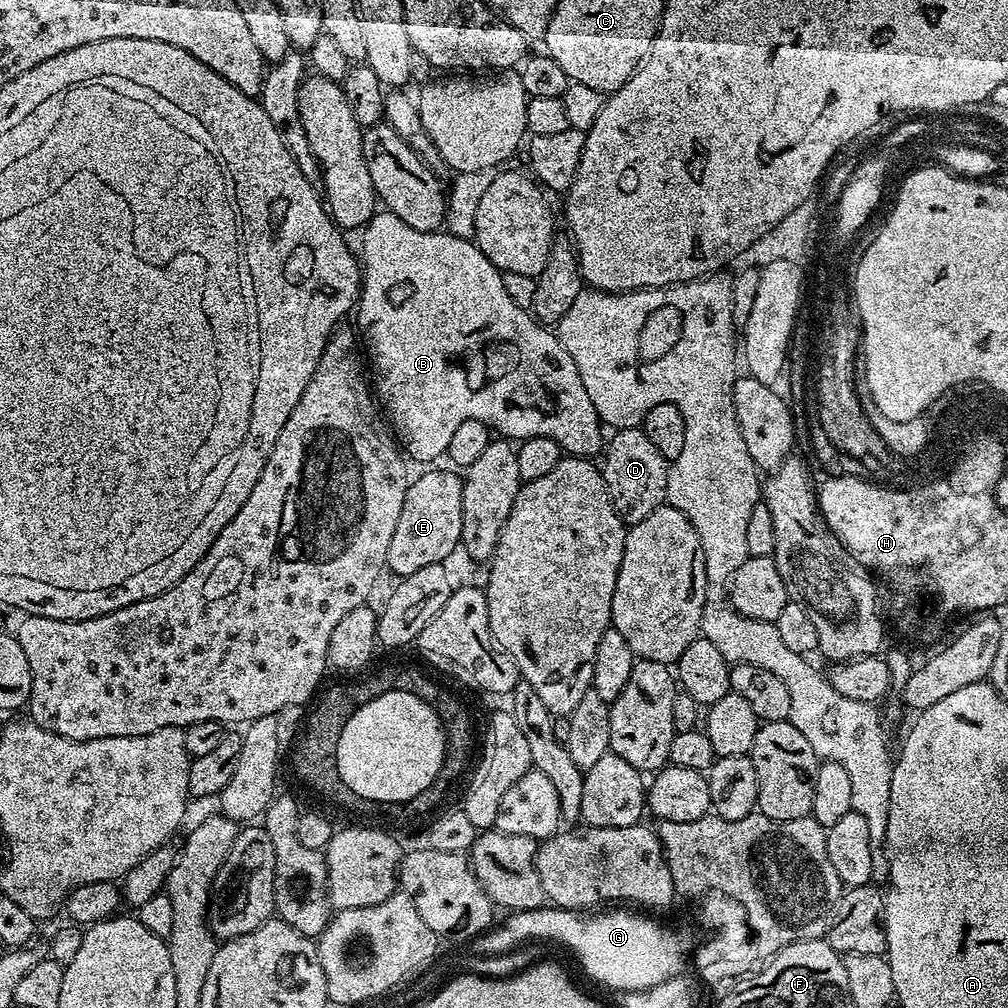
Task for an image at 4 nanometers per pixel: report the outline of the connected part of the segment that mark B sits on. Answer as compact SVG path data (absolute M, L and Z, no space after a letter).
M387 210L377 211L371 222L364 225L362 235L364 241L361 242L360 248L358 247L358 256L362 261L362 279L360 299L354 312L357 324L355 327L362 333L362 344L370 361L370 376L374 381L375 399L409 461L417 460L418 463L424 464L420 466L428 466L431 465L428 464L431 460L436 460L439 456L443 457L450 446L450 437L453 436L454 429L462 426L462 422L467 420L482 422L493 433L512 442L523 442L537 436L558 442L561 450L569 456L596 458L601 455L606 444L606 436L600 433L602 431L600 416L594 410L594 402L590 402L590 394L586 394L586 386L582 386L582 374L578 374L578 366L574 366L574 358L566 354L566 346L562 346L562 342L551 327L541 324L529 309L517 306L511 300L510 294L506 294L506 286L502 286L500 269L492 265L490 258L482 254L482 250L475 242L462 236L454 236L447 230L438 232L414 230L406 226L406 222L402 222L393 212Z

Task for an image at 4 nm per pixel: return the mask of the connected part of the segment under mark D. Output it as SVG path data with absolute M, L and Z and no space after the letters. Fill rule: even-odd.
M643 427L622 428L611 435L602 452L604 485L614 510L625 525L631 526L642 522L646 514L654 514L654 510L667 501L670 464L662 454L658 454L654 442L646 438Z

